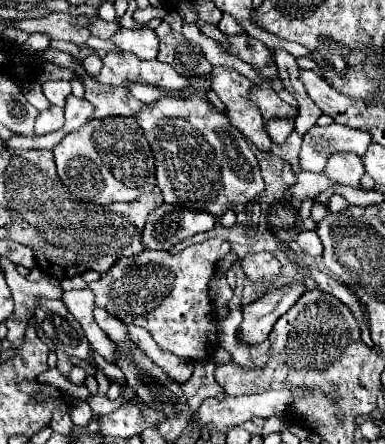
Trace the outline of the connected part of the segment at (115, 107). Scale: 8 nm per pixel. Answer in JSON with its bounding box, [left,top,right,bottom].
[85,76,145,118]

